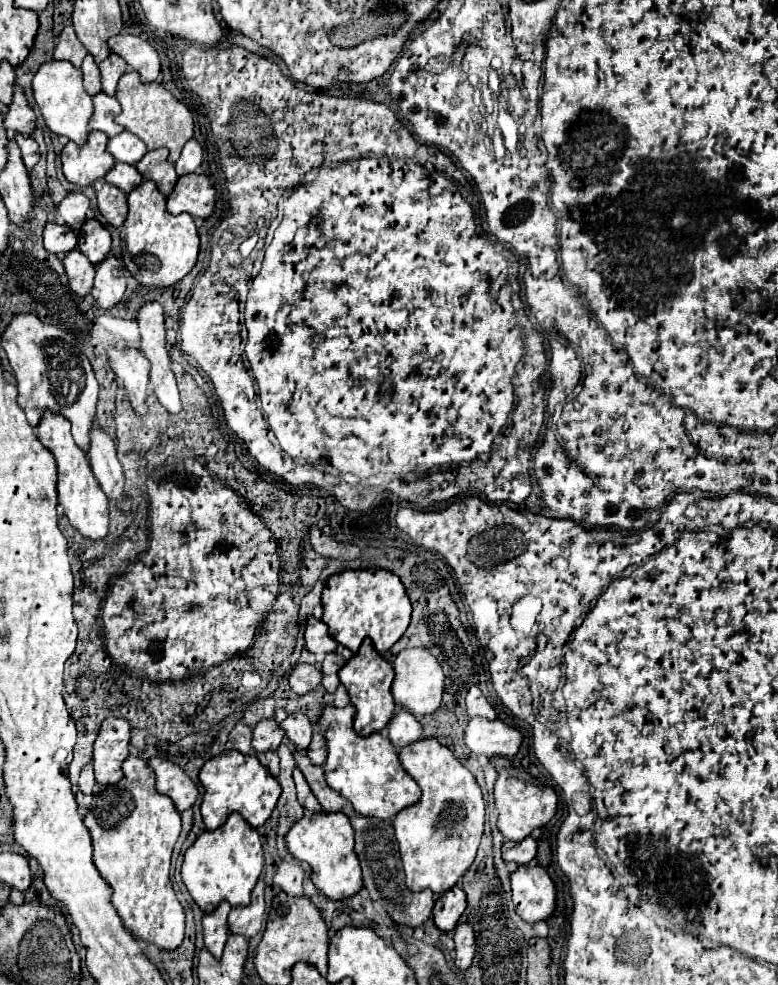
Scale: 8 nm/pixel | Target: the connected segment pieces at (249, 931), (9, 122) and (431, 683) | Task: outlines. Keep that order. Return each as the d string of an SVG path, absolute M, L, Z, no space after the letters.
M259 880L255 890L253 890L251 904L241 906L237 910L231 910L231 914L229 914L229 932L231 934L241 934L245 938L253 938L263 926L263 912L265 912L263 880Z
M15 86L13 104L9 106L9 112L5 116L5 128L19 134L27 134L27 136L35 130L35 112L29 106L21 86Z
M409 648L397 654L395 662L395 680L393 680L393 698L395 704L409 710L413 716L425 716L431 714L439 708L441 704L441 694L443 694L443 670L437 658L425 650L425 648Z

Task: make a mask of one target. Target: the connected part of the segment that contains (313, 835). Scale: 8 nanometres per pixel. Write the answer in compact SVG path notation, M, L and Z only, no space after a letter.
M299 768L293 770L293 778L297 784L297 798L305 808L305 812L309 814L299 818L285 834L287 850L295 858L305 860L311 866L311 880L321 894L325 894L331 900L343 900L355 896L363 888L363 882L361 882L359 858L353 850L353 828L349 824L349 818L343 812L321 812L321 806Z

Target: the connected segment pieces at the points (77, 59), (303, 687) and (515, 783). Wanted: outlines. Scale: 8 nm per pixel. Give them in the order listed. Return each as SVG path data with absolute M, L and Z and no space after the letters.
M67 26L61 36L57 38L57 46L55 46L55 52L53 52L53 58L55 60L69 60L73 66L81 66L83 58L87 54L87 48L79 42L73 26Z
M299 664L289 676L289 686L299 696L311 692L317 684L321 684L321 670L313 664Z
M503 770L495 782L495 804L499 810L497 828L505 840L521 842L535 828L545 826L557 812L557 794L551 786L541 784L533 776L521 770Z

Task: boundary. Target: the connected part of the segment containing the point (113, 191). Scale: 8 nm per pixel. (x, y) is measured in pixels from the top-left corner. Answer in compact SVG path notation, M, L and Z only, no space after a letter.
M97 180L93 188L97 192L99 210L105 216L105 220L111 226L121 226L127 216L127 194L105 180Z

